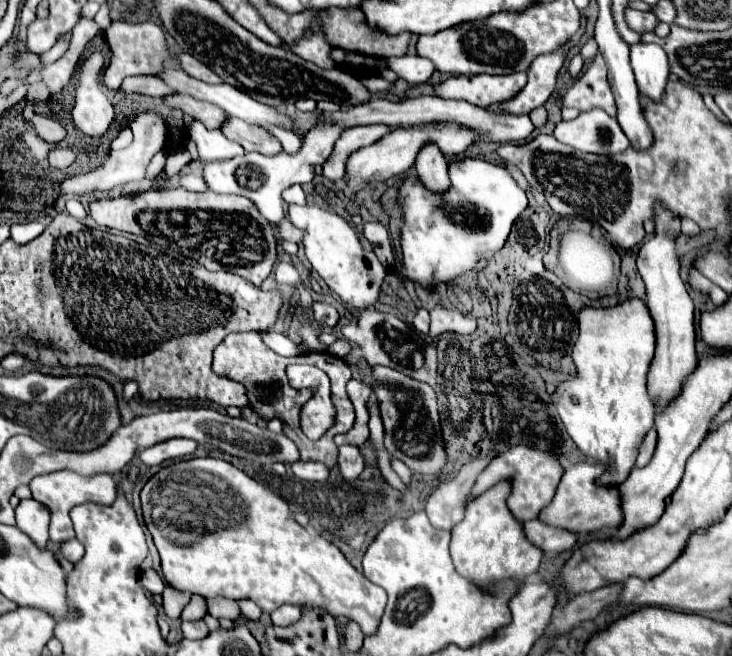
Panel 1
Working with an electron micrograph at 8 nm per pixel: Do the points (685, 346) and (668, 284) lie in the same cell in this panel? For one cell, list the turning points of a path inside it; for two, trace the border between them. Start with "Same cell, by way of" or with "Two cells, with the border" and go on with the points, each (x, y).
Same cell, by way of (686, 344)

